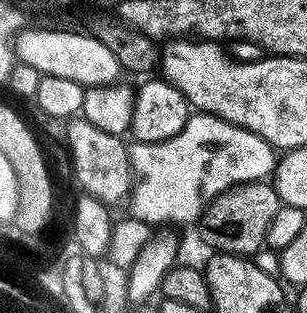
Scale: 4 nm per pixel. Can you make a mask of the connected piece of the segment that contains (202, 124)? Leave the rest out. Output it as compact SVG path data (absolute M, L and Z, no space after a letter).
M208 114L194 115L183 134L140 151L135 156L141 172L139 168L139 183L131 196L131 216L150 226L198 223L217 197L243 184L268 181L279 163L273 145L262 136Z

